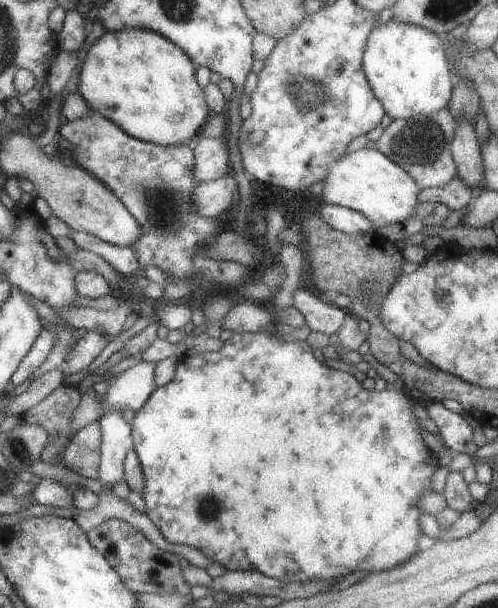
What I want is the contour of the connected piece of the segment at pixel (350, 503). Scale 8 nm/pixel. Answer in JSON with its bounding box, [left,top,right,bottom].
[129,329,438,582]

